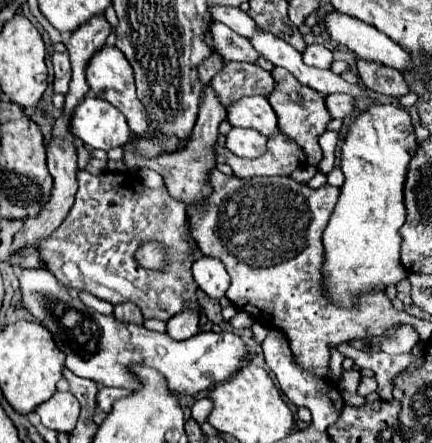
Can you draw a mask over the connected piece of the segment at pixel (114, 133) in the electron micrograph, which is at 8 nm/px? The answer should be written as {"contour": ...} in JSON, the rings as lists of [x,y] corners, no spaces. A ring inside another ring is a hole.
{"contour":[[[93,94],[85,96],[85,102],[75,106],[71,112],[69,130],[73,136],[81,138],[85,146],[101,150],[123,146],[131,138],[125,116],[115,106],[99,100]]]}

